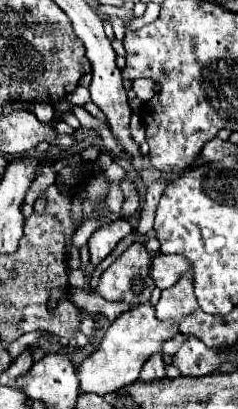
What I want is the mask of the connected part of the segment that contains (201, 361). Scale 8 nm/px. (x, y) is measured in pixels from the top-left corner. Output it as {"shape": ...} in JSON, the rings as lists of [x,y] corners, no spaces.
{"shape":[[[186,337],[184,345],[178,349],[174,355],[174,365],[182,375],[198,377],[198,375],[208,375],[218,367],[218,349],[210,349],[202,343],[202,339]]]}

